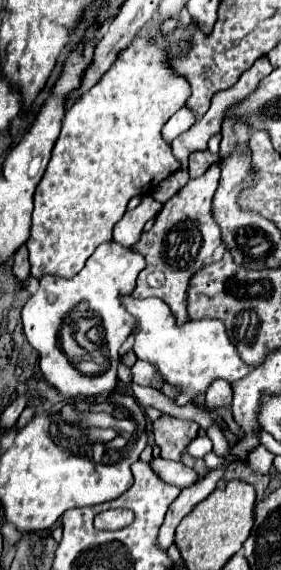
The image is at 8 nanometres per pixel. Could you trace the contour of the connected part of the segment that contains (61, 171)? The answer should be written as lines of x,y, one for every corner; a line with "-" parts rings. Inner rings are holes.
137,39
121,53
121,59
117,59
101,81
67,109
51,161
35,191
33,225
27,241
31,275
35,279
45,275
69,279
77,275
89,255
101,243
111,241
113,227
123,217
129,199
151,193
163,179
179,169
177,159
171,153
171,145
161,137
161,127
185,105
189,91
189,83
167,69
165,49
155,45
153,39

